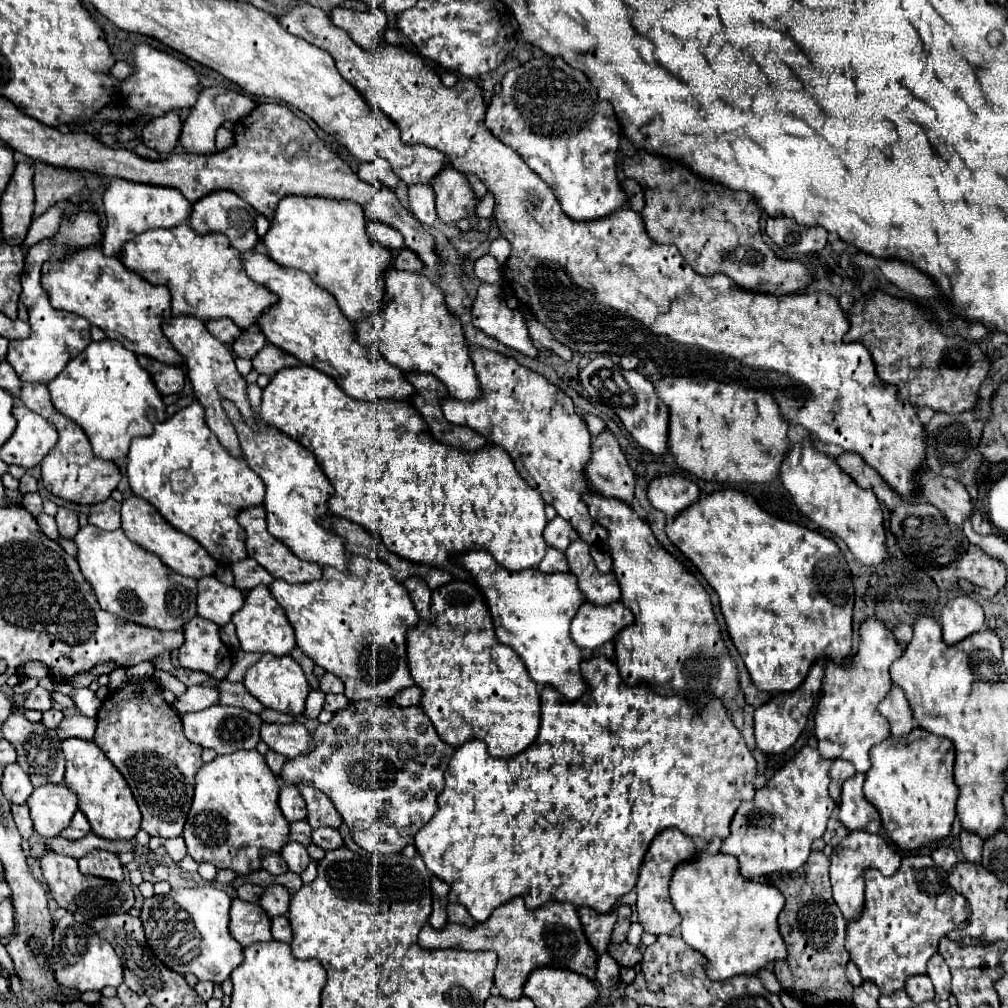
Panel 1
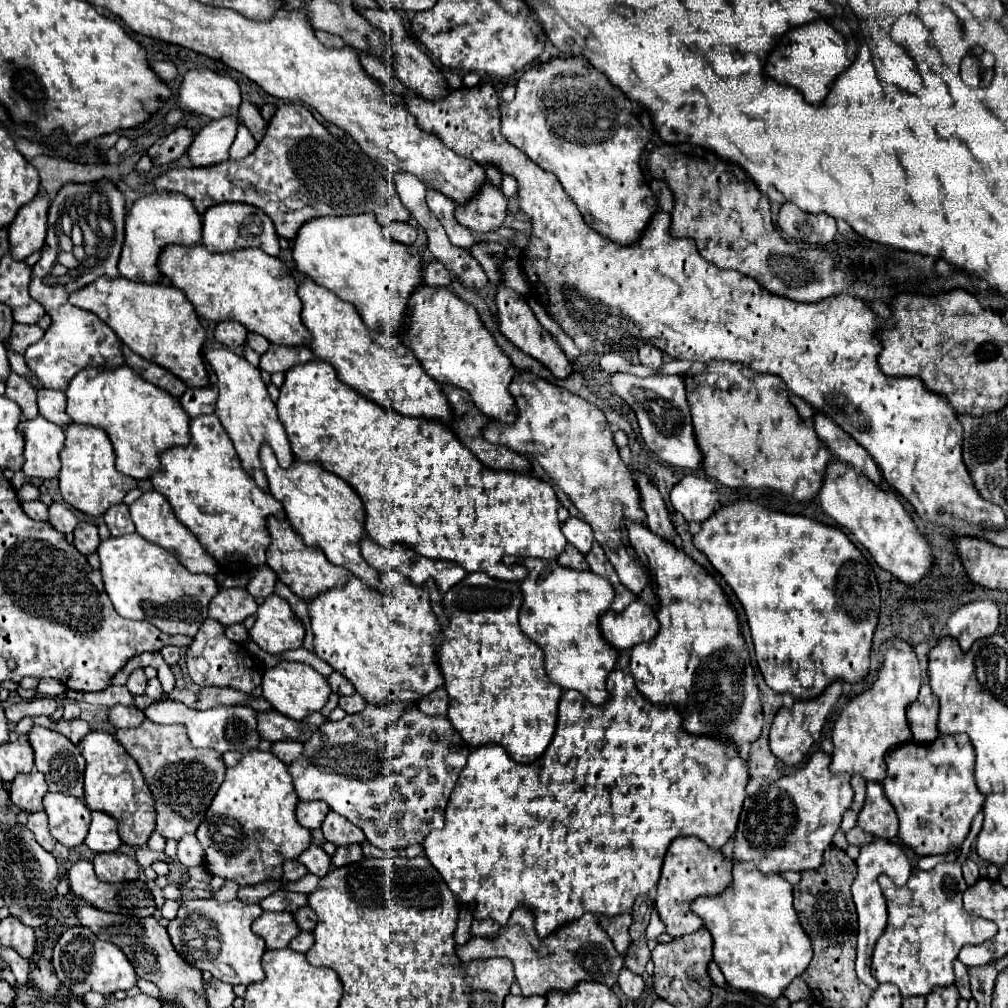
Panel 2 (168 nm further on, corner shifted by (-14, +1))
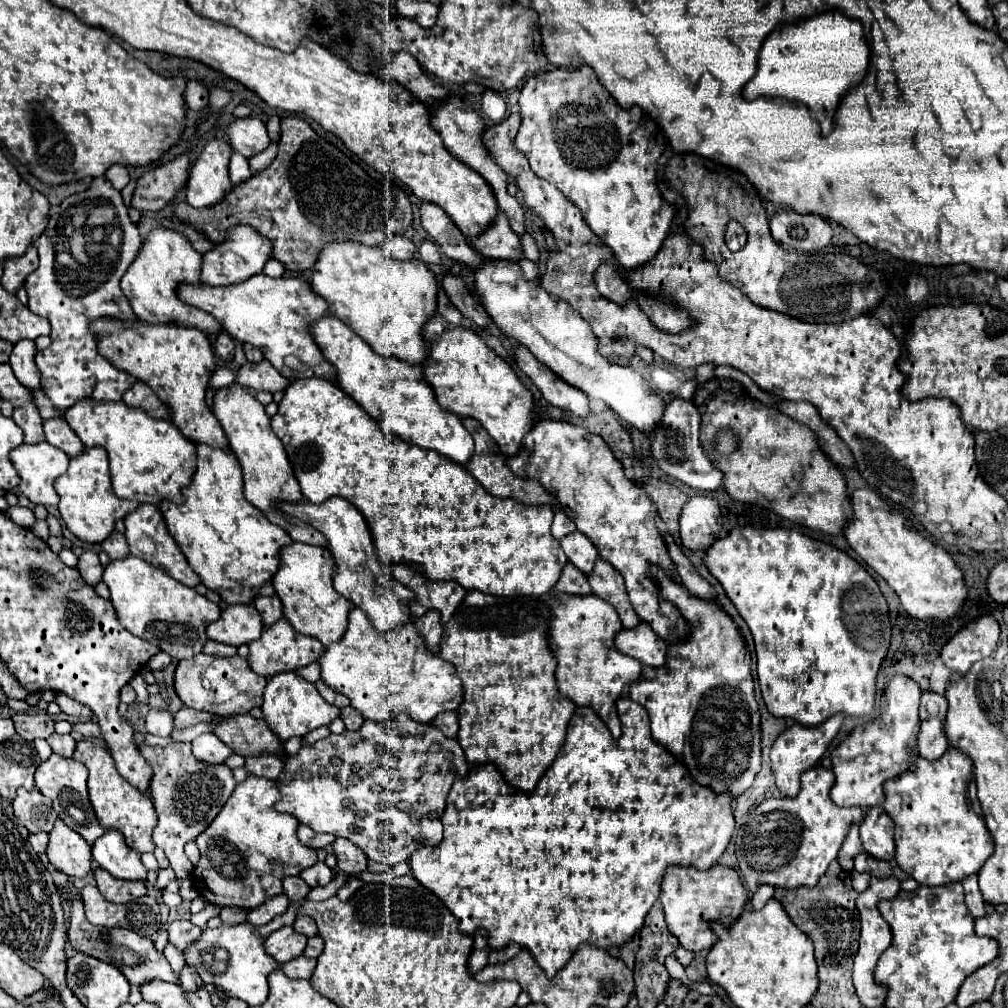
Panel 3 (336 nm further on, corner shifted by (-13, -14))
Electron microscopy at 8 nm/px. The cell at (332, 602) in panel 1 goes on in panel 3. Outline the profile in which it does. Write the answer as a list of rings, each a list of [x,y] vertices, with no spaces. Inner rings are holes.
[[[361,607],[349,611],[345,635],[325,647],[319,665],[321,679],[331,689],[349,697],[351,705],[369,721],[387,721],[407,709],[411,719],[429,723],[437,713],[455,711],[461,703],[461,679],[453,663],[427,649],[413,621],[391,633],[379,633]]]

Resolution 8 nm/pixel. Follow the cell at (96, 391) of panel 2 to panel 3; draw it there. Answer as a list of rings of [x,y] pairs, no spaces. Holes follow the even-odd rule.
[[[79,399],[63,413],[69,427],[79,435],[85,447],[105,447],[113,491],[121,499],[159,505],[161,499],[181,503],[181,487],[189,485],[195,461],[195,443],[187,439],[171,421],[155,419],[141,407],[127,407],[123,401]]]

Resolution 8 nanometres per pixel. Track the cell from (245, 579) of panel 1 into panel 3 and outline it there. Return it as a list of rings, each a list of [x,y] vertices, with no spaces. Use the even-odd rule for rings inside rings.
[[[277,595],[257,597],[257,599],[253,601],[253,605],[255,605],[255,609],[259,611],[259,615],[261,615],[261,619],[263,619],[263,623],[265,623],[267,627],[273,625],[277,619],[283,617],[283,605],[281,605],[281,601],[279,601]]]

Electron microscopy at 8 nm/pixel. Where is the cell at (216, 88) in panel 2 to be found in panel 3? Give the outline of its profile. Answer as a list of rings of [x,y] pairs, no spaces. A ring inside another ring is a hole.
[[[229,117],[223,131],[231,147],[243,157],[253,157],[269,145],[265,123],[255,117],[245,117],[245,119]]]

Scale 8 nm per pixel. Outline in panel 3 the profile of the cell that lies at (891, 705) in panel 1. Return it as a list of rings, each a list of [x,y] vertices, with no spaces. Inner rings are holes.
[[[939,693],[921,695],[921,705],[919,705],[921,731],[917,735],[917,749],[919,749],[919,755],[929,761],[939,759],[949,749],[945,731],[943,731],[945,711],[947,711],[947,701],[943,695]]]

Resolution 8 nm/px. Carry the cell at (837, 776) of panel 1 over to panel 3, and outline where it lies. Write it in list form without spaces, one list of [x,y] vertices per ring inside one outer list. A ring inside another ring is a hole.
[[[855,823],[849,831],[849,835],[845,837],[843,841],[843,847],[839,851],[839,857],[837,861],[841,863],[841,867],[845,871],[851,871],[853,869],[853,857],[861,851],[861,841],[859,841],[859,823]]]

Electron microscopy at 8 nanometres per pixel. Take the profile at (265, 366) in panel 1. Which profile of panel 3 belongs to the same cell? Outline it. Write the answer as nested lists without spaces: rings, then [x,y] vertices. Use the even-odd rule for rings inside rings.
[[[263,359],[261,363],[245,363],[239,373],[237,373],[237,381],[253,391],[285,391],[289,385],[289,379],[283,377],[267,359]]]

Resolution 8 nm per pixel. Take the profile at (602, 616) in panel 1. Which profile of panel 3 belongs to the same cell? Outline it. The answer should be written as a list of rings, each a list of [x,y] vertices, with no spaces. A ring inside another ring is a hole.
[[[643,621],[633,629],[621,629],[615,635],[615,647],[623,655],[641,661],[645,667],[663,665],[667,655],[667,643]]]

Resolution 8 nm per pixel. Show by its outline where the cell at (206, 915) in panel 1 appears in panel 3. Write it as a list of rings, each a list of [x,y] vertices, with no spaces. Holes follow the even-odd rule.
[[[339,871],[336,877],[326,886],[317,886],[312,888],[304,899],[301,901],[293,901],[290,903],[287,913],[275,917],[273,921],[269,921],[267,925],[251,925],[251,923],[239,923],[239,925],[221,925],[217,929],[203,929],[201,937],[193,943],[187,945],[185,949],[185,963],[195,969],[203,983],[213,983],[217,989],[221,989],[227,997],[235,997],[235,999],[243,999],[247,1005],[261,1005],[267,999],[267,977],[271,971],[275,971],[279,965],[273,957],[269,957],[263,951],[263,941],[265,937],[283,927],[283,925],[291,925],[299,905],[305,900],[323,901],[336,894],[339,887],[345,883],[349,875]]]

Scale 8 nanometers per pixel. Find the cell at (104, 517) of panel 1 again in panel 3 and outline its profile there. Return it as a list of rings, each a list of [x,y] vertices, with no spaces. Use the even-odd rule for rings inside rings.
[[[113,531],[103,543],[101,543],[103,551],[111,557],[111,559],[123,559],[129,555],[129,545],[127,545],[127,539],[123,533],[119,531]]]

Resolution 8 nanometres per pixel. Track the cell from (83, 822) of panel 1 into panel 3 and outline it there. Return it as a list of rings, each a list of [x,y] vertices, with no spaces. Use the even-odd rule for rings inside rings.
[[[107,829],[93,843],[93,859],[99,863],[101,869],[109,871],[117,879],[143,881],[147,877],[139,855],[125,845],[123,835],[115,829]]]

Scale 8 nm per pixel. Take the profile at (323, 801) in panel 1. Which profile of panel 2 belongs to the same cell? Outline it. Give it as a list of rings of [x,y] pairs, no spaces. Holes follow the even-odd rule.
[[[328,812],[324,824],[322,824],[324,838],[336,846],[346,846],[346,844],[362,844],[366,838],[362,830],[354,824],[350,824],[346,818],[338,816],[336,812]]]

